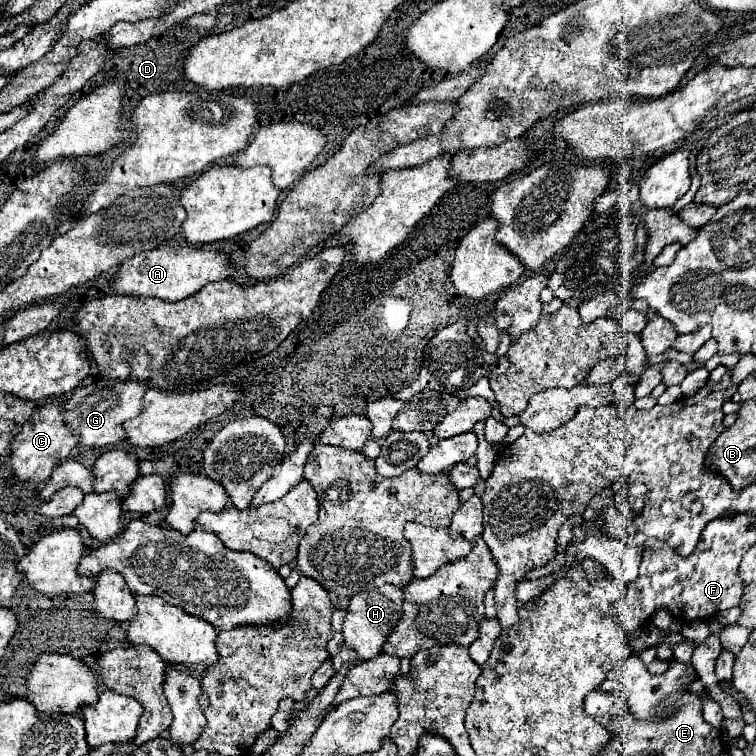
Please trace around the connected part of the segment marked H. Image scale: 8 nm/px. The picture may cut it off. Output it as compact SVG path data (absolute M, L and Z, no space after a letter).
M390 583L376 587L376 589L356 593L350 599L342 633L344 633L344 641L350 647L354 647L360 661L374 659L376 655L380 655L380 647L384 645L384 639L392 633L396 623L402 619L402 603L404 603L404 591Z

